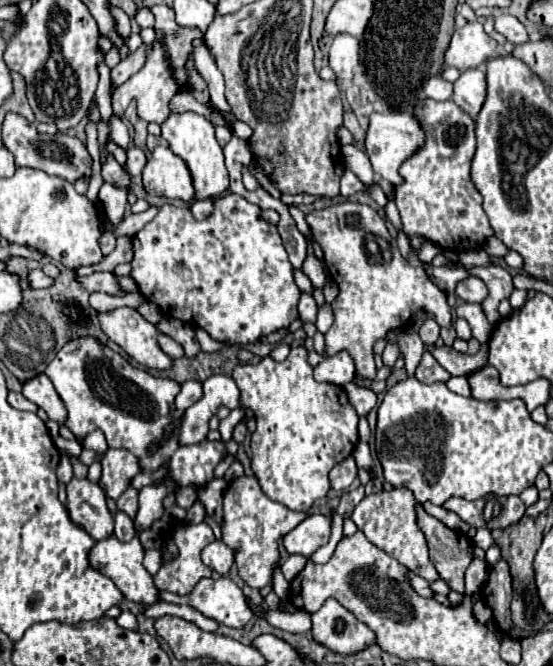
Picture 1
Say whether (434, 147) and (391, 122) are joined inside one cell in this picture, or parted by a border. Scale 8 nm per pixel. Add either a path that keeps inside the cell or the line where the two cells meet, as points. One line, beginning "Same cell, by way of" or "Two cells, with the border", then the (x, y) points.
Two cells, with the border (400, 173), (399, 170), (404, 161), (413, 157), (425, 143), (425, 131), (422, 127), (422, 122), (418, 116), (415, 116), (414, 111)

